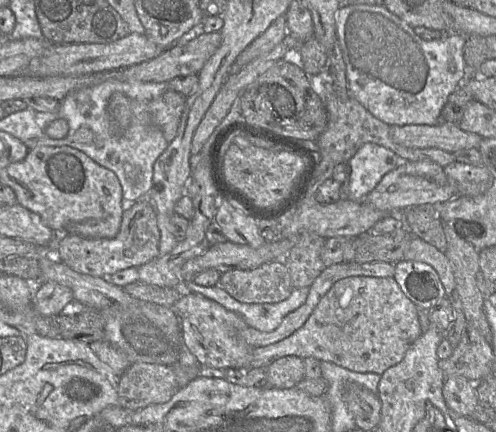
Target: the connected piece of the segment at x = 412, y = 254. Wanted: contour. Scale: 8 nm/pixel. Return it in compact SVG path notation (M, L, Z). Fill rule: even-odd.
M412 237L403 260L423 262L435 269L444 287L446 296L450 296L455 289L455 279L451 264L445 253L439 251L426 241Z

